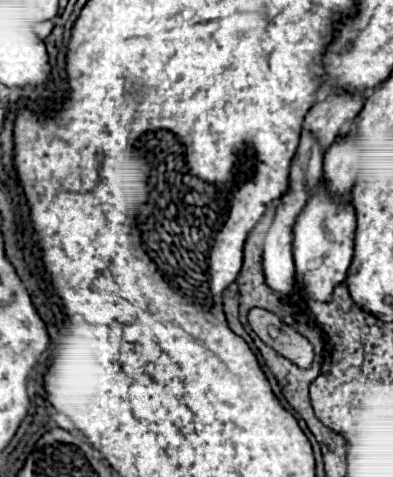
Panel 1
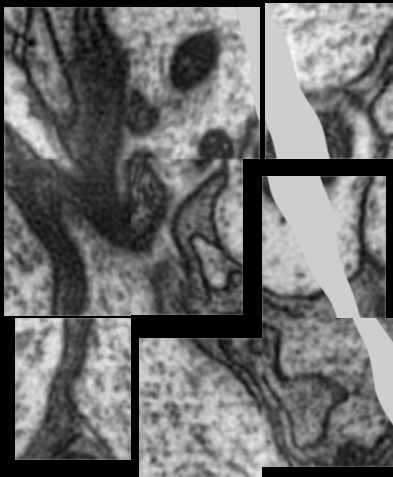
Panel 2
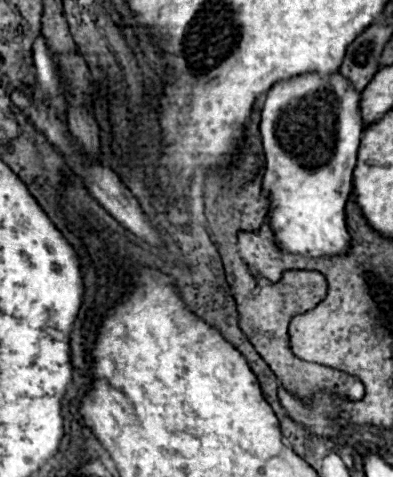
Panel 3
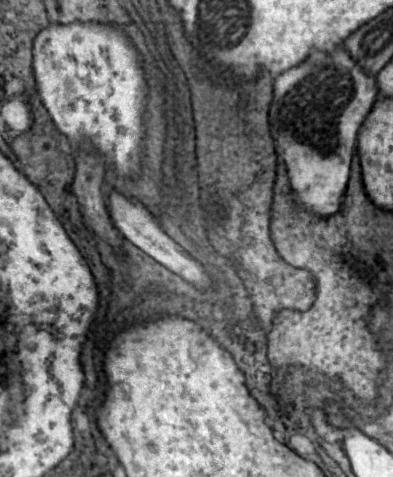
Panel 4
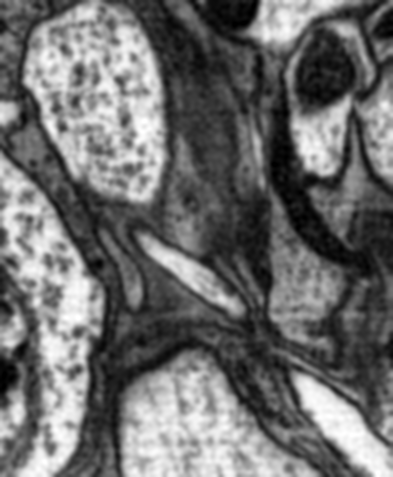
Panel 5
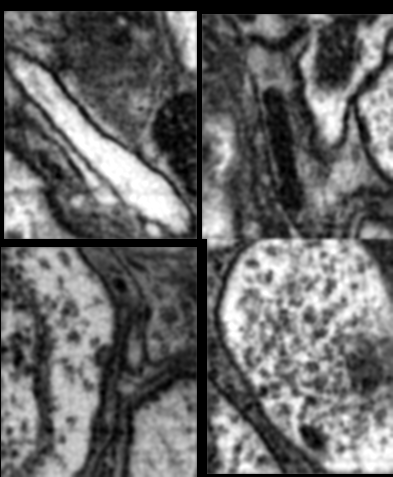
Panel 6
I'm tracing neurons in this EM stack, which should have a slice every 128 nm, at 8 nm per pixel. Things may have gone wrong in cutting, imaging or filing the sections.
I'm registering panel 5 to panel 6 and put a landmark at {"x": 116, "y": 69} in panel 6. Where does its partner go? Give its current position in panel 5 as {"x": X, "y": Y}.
{"x": 309, "y": 297}

